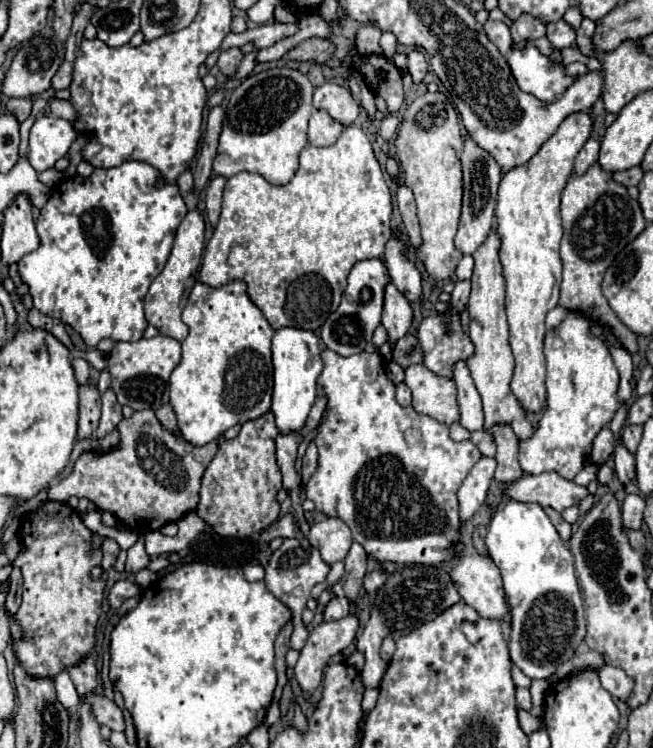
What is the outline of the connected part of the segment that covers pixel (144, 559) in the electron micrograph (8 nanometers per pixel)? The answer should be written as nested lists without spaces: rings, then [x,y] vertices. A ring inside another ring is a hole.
[[[142,536],[138,538],[138,542],[128,550],[128,560],[126,560],[126,572],[128,574],[134,574],[142,568],[148,568],[150,564],[150,556],[146,554],[144,550],[144,542],[142,542]]]

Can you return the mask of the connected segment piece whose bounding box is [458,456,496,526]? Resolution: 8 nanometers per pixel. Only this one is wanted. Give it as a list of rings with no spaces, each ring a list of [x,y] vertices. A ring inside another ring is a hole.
[[[482,456],[474,468],[468,472],[466,480],[462,482],[460,490],[458,490],[458,504],[460,504],[460,522],[462,526],[478,512],[478,508],[482,506],[488,486],[494,478],[494,470],[496,470],[496,460],[494,458],[486,458]]]

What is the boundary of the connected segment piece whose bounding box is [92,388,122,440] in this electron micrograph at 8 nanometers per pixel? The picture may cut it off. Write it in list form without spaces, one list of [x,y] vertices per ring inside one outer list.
[[[108,388],[106,394],[102,396],[102,418],[100,418],[100,426],[92,434],[92,440],[102,440],[106,434],[110,434],[120,424],[120,420],[122,420],[122,408],[116,402],[114,392]]]

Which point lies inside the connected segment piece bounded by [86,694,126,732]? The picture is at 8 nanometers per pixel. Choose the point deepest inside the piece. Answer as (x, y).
(108, 714)

